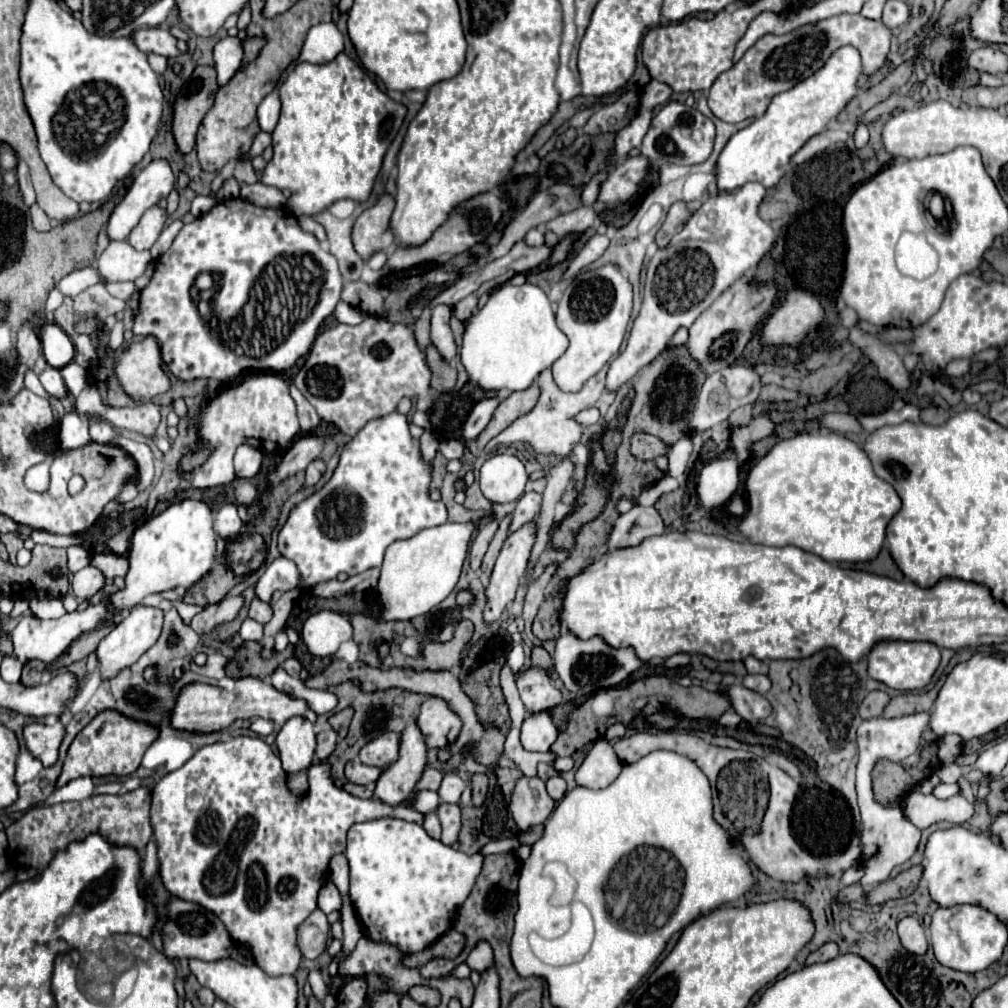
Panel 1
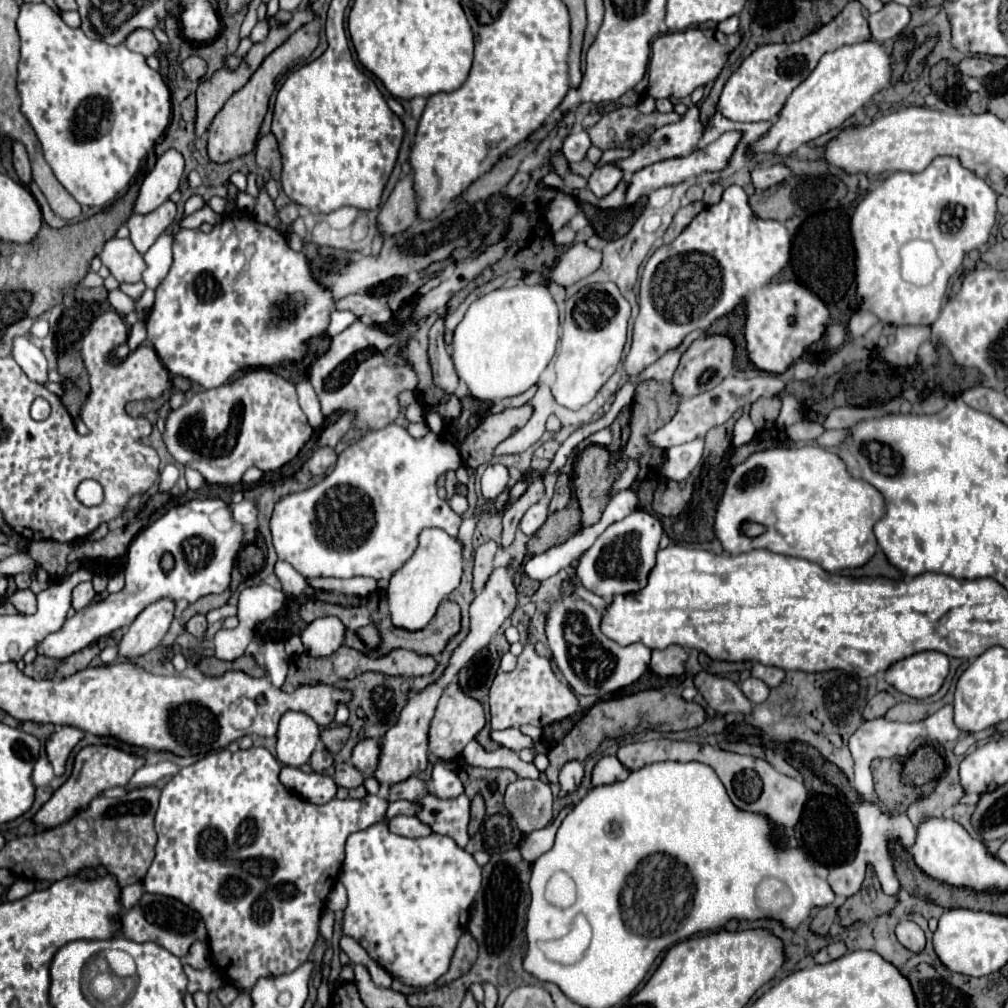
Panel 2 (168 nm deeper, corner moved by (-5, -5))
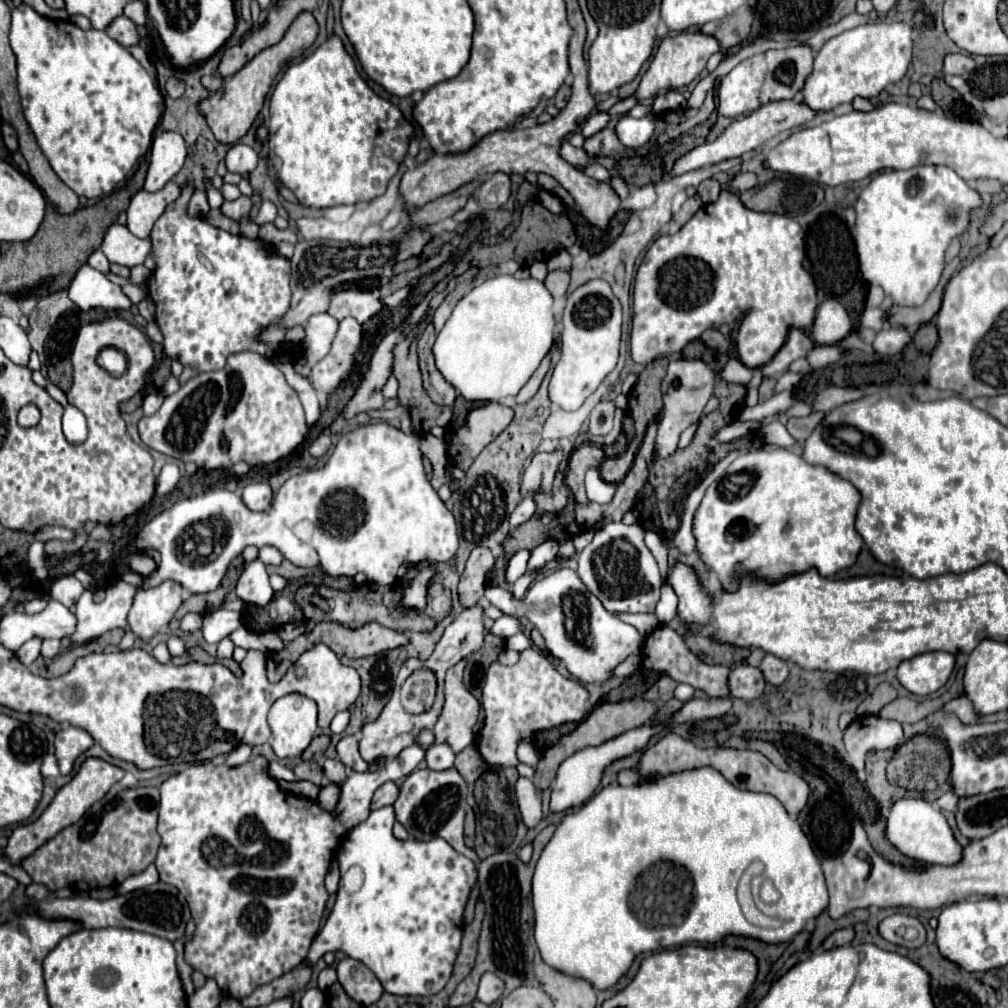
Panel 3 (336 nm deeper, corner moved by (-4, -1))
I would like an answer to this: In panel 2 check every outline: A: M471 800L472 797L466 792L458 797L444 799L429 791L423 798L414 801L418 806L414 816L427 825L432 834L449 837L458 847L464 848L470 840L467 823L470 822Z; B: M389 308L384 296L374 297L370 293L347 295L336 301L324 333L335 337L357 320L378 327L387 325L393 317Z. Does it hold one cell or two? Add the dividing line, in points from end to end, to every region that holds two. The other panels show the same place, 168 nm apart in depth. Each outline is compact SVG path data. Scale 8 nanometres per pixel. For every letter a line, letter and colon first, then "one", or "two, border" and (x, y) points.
A: one
B: two, border (335, 309), (350, 310), (357, 319)

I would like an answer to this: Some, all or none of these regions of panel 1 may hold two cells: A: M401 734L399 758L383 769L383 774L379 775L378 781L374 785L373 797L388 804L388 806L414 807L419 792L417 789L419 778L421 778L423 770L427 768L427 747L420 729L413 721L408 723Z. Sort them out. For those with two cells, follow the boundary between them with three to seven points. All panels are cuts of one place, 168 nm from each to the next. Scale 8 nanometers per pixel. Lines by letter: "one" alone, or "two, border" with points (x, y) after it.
A: one

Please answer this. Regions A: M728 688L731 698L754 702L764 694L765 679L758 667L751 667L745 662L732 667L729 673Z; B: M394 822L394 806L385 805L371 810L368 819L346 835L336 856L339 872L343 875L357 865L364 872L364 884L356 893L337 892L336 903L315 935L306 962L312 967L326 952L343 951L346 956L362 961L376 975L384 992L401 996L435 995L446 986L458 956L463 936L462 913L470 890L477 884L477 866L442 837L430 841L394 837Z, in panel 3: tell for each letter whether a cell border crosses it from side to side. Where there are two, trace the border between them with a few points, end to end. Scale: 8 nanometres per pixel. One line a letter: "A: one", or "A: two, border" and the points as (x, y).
A: one
B: one

